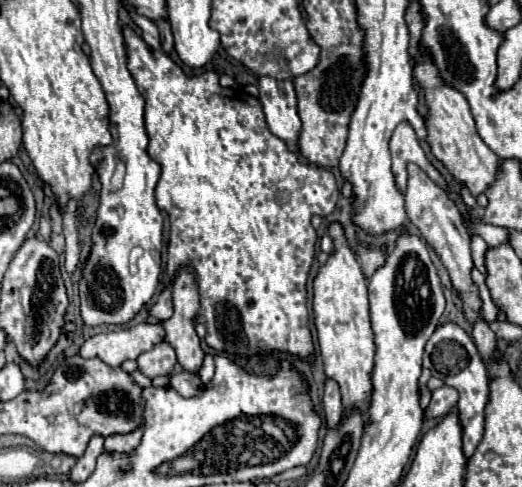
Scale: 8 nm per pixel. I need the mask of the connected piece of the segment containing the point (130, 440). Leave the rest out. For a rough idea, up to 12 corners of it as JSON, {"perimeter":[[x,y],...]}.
{"perimeter":[[142,429],[128,435],[108,437],[104,449],[110,453],[136,451]]}

